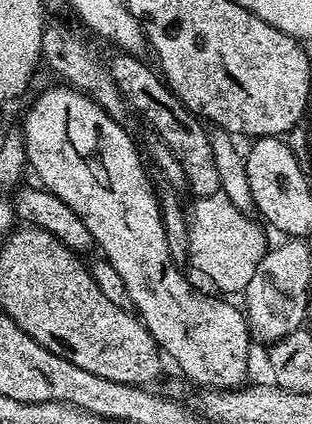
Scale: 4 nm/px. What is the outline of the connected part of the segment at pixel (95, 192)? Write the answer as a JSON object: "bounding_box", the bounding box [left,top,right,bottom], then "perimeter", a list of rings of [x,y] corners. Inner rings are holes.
{"bounding_box":[23,85,251,391],"perimeter":[[[50,85],[45,91],[40,92],[36,96],[33,108],[25,115],[23,121],[26,157],[28,166],[31,171],[37,174],[36,182],[44,187],[46,191],[55,193],[55,197],[59,197],[59,201],[63,201],[67,205],[71,205],[71,209],[75,209],[75,213],[79,213],[79,217],[87,225],[87,229],[91,229],[91,237],[94,244],[101,247],[100,254],[104,256],[109,263],[115,267],[119,276],[123,279],[123,284],[127,287],[127,292],[134,301],[134,312],[139,316],[145,328],[151,333],[151,337],[156,341],[158,348],[163,349],[166,356],[169,355],[177,362],[177,367],[190,379],[193,383],[198,383],[201,389],[216,389],[219,391],[230,391],[233,387],[240,387],[250,378],[249,375],[249,343],[251,344],[251,332],[248,323],[245,322],[245,316],[240,306],[232,307],[228,303],[230,301],[225,297],[218,297],[216,294],[208,295],[205,291],[200,291],[197,287],[192,287],[185,280],[185,271],[178,269],[171,261],[171,257],[167,253],[167,237],[163,237],[163,221],[161,220],[161,207],[157,204],[157,191],[155,187],[149,184],[149,175],[145,172],[145,167],[141,164],[141,155],[137,152],[137,147],[133,144],[131,136],[125,132],[126,128],[115,122],[104,109],[95,102],[89,95],[84,95],[82,91],[76,91],[74,87],[68,85]]]}

